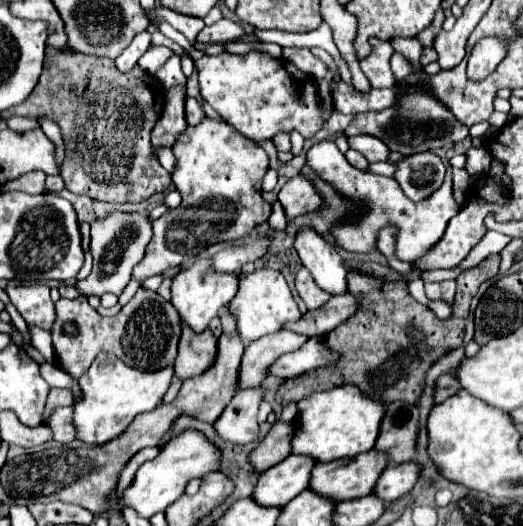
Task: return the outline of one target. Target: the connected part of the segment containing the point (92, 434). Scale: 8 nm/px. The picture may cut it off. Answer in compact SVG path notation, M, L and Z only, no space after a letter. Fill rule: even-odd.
M98 354L88 372L78 380L82 396L74 404L76 440L86 444L106 444L132 422L140 412L154 410L166 394L174 372L172 366L158 372L140 372L116 358L114 354Z

